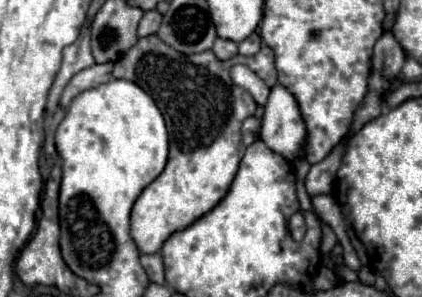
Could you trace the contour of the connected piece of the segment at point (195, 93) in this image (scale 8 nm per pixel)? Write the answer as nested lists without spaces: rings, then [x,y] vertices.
[[[156,35],[140,39],[122,61],[114,63],[112,75],[116,79],[128,79],[142,87],[160,107],[168,135],[170,135],[170,155],[166,169],[140,193],[132,207],[130,215],[130,235],[138,247],[140,253],[158,253],[166,237],[170,233],[176,233],[178,229],[184,229],[194,221],[194,217],[202,217],[206,209],[212,209],[224,195],[226,189],[230,189],[230,181],[234,179],[234,173],[238,171],[238,163],[242,159],[242,143],[240,143],[240,125],[246,117],[252,117],[256,111],[256,101],[246,93],[242,87],[234,85],[228,71],[236,63],[262,63],[262,71],[276,71],[274,67],[274,51],[268,45],[262,45],[262,49],[252,55],[236,55],[230,61],[218,61],[212,51],[206,53],[194,53],[194,55],[182,55],[174,49],[170,49],[166,43],[162,43]]]

